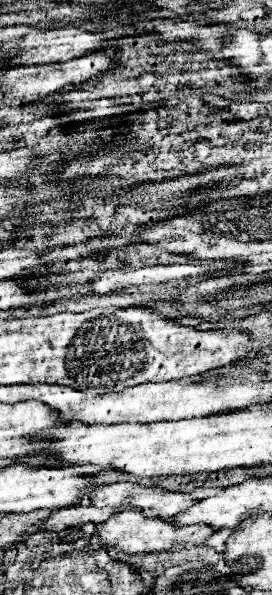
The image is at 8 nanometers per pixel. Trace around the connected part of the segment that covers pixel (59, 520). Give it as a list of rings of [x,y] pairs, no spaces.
[[[69,506],[69,508],[61,508],[51,512],[51,516],[47,520],[41,522],[39,530],[47,530],[47,532],[61,532],[73,526],[81,526],[87,522],[93,524],[101,524],[103,520],[107,520],[115,510],[113,508],[95,508],[95,506]]]

